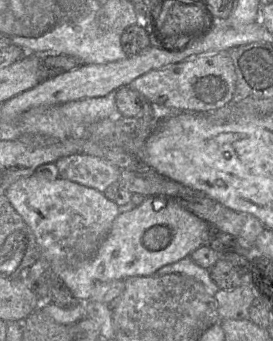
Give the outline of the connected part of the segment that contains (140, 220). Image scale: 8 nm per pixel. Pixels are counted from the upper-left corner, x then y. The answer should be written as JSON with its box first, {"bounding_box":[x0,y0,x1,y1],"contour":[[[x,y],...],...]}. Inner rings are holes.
{"bounding_box":[56,195,211,301],"contour":[[[165,195],[149,196],[137,208],[116,217],[92,258],[77,268],[66,268],[56,276],[78,301],[88,301],[97,283],[151,276],[160,268],[189,257],[209,243],[211,230],[206,221],[185,209],[177,199]]]}

